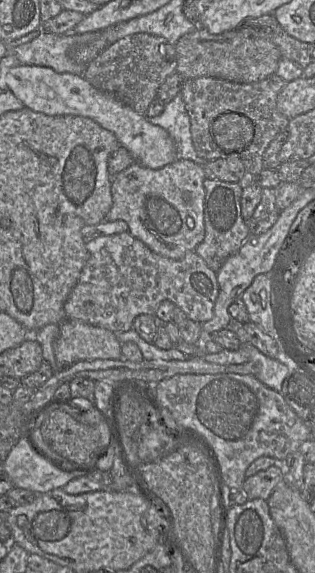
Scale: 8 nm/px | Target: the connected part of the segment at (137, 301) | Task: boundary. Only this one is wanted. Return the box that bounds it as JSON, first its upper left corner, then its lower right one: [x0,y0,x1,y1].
[64,232,219,333]

